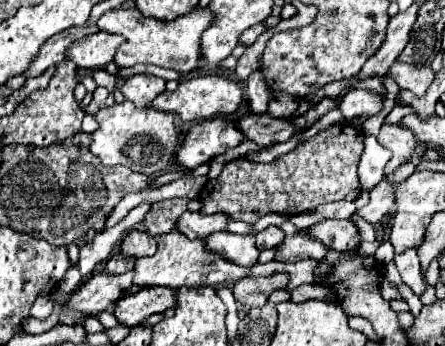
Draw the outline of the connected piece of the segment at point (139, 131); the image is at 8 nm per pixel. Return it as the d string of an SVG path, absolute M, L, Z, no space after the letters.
M130 101L122 105L112 105L96 113L100 127L92 133L94 141L90 151L100 157L104 165L126 165L148 177L162 175L170 169L170 163L176 157L176 127L174 113L164 113L156 109L136 109Z

